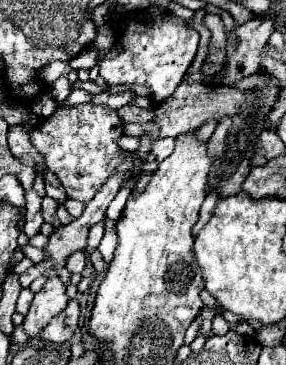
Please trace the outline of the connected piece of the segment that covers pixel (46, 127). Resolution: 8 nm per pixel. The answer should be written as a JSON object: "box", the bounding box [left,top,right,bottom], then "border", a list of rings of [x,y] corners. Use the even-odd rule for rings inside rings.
{"box":[29,105,127,203],"border":[[[63,105],[53,117],[33,127],[29,135],[33,145],[45,155],[45,165],[59,177],[67,195],[81,203],[89,203],[111,175],[111,169],[127,155],[115,145],[115,139],[123,135],[121,125],[123,121],[117,111],[107,105]]]}

